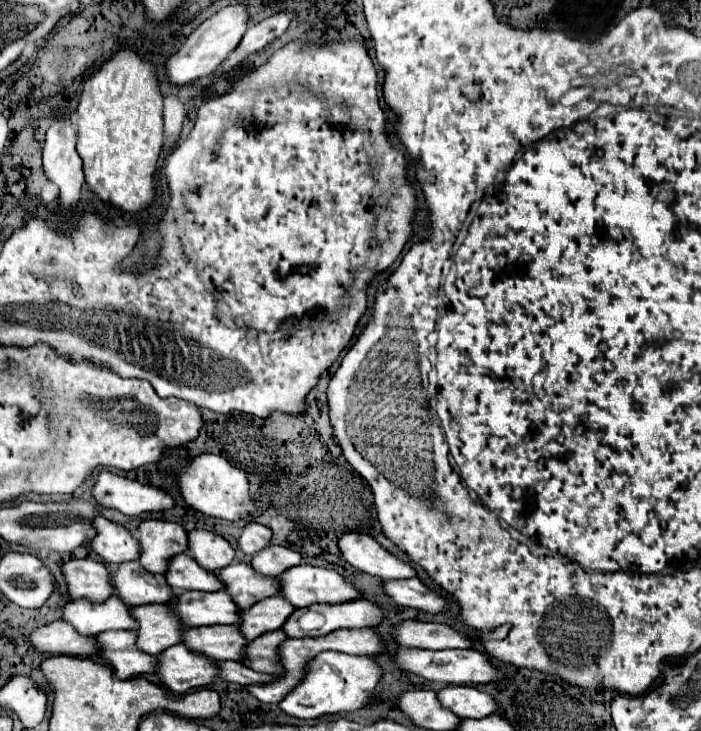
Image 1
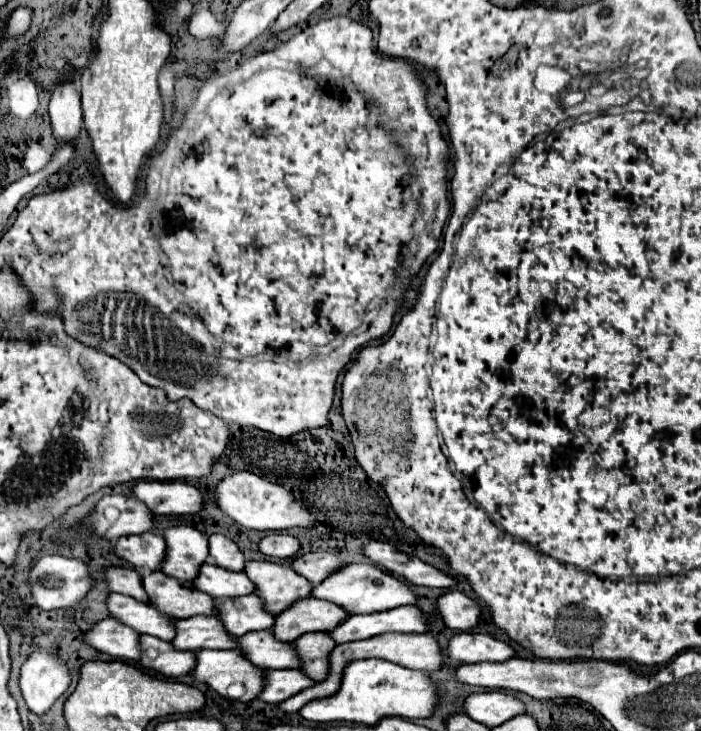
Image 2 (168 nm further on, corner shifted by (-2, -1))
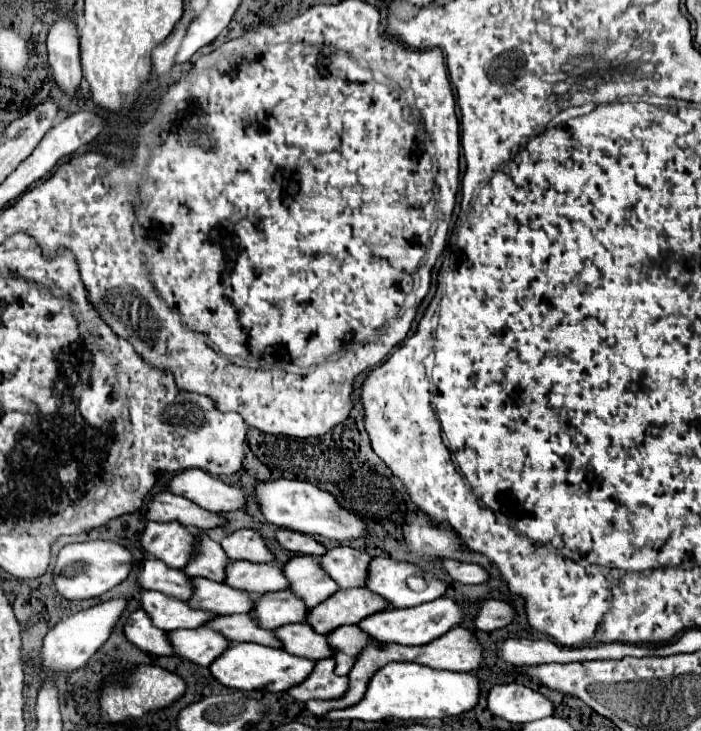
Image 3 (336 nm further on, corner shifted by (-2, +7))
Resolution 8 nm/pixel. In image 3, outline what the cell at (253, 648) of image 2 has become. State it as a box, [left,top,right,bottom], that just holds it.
[277,624,335,660]

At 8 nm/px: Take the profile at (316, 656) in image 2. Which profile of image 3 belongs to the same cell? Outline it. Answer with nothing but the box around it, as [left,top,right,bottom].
[327,626,375,676]

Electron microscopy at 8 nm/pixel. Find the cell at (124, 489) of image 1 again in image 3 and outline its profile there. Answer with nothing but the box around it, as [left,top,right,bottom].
[169,470,247,512]

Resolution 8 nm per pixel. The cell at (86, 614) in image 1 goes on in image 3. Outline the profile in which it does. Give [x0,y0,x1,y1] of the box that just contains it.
[141,590,217,630]

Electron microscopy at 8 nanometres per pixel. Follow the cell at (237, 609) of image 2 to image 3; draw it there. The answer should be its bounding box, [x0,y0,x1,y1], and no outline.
[253,590,309,630]

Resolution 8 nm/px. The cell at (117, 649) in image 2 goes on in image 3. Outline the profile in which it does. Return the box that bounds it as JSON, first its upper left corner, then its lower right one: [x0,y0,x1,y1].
[125,610,173,656]

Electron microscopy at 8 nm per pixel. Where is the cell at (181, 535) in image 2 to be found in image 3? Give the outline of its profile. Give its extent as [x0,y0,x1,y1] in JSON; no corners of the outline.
[185,534,231,582]

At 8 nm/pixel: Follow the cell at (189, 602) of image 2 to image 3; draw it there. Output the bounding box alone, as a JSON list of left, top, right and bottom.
[191,578,255,614]

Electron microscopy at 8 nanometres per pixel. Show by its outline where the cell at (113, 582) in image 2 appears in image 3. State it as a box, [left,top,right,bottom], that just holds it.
[139,560,193,600]

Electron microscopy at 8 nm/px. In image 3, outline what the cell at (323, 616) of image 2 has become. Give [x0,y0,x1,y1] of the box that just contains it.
[307,588,389,634]

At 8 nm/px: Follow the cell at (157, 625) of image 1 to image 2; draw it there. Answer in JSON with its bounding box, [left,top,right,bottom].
[171,616,235,650]

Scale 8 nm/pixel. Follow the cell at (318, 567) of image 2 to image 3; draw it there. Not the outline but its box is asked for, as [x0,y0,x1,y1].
[319,546,371,588]

